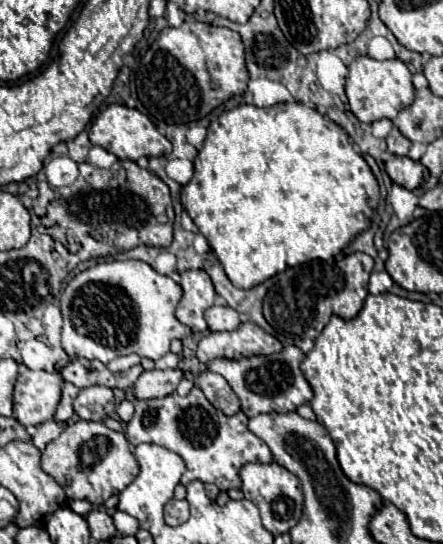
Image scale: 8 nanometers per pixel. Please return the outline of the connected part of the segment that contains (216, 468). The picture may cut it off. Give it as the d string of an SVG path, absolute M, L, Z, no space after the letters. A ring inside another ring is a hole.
M195 386L187 396L169 394L165 398L153 400L135 400L135 414L125 426L125 438L137 446L143 442L159 444L175 454L179 454L187 466L181 476L181 484L193 480L211 482L219 490L227 492L229 488L239 488L239 468L247 462L269 464L271 450L247 428L247 416L243 412L227 418L221 410L211 406L205 394Z

